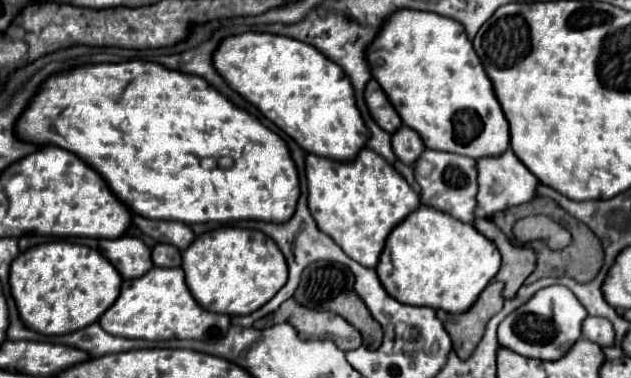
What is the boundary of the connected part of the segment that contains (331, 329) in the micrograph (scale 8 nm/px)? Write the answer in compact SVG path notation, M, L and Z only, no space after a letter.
M293 298L273 314L273 320L277 324L293 324L303 340L333 340L343 352L361 346L361 334L347 320L339 318L337 314L307 310Z

